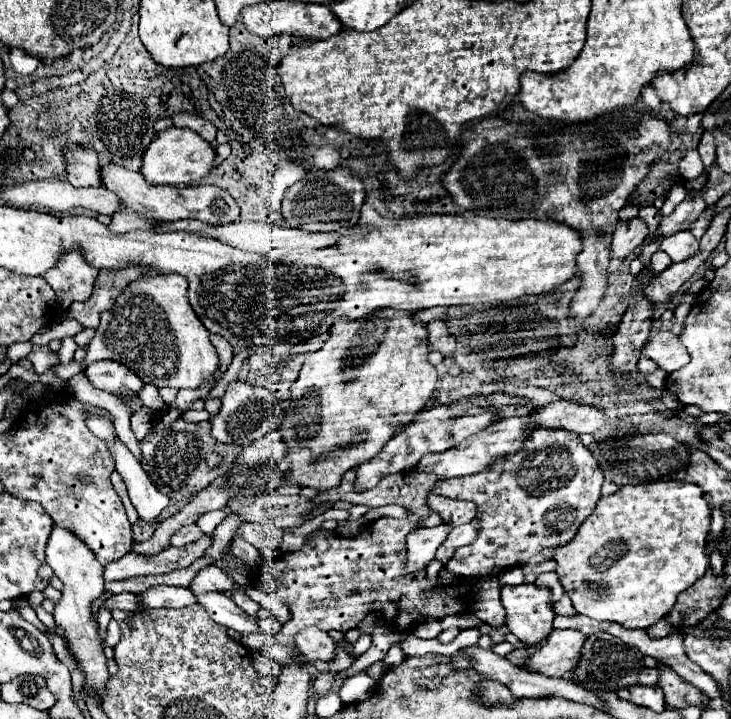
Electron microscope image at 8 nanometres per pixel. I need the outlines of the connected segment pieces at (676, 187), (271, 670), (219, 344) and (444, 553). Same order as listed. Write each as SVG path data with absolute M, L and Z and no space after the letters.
M674 182L674 184L670 186L670 190L668 190L668 198L666 198L666 202L664 202L662 210L660 210L660 212L662 212L662 218L670 216L672 210L676 208L676 204L680 204L686 196L688 196L688 192L686 192L684 184L682 184L682 182Z
M254 652L252 660L254 660L254 668L260 676L272 676L272 678L280 676L280 664L274 664L274 660L270 660L268 656Z
M210 334L210 342L212 342L214 348L218 350L218 356L220 356L220 370L226 370L228 364L232 362L232 358L234 358L232 346L230 346L222 336L216 336L216 334Z
M476 518L470 524L460 524L460 526L452 528L450 534L448 534L448 538L444 540L442 548L438 548L436 558L442 564L446 564L452 558L452 554L454 554L456 548L460 548L464 544L472 544L474 540L476 540Z

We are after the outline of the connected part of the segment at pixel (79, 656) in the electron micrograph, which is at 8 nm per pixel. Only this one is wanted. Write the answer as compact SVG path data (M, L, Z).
M52 526L52 534L46 546L46 564L54 570L54 574L64 582L62 588L62 600L56 604L54 610L54 620L58 626L62 626L66 630L66 640L70 646L70 652L76 658L76 664L80 666L80 670L86 676L84 686L90 690L96 690L98 698L102 694L104 682L108 680L108 670L106 670L106 656L102 652L102 642L98 638L96 632L96 620L90 614L90 604L94 598L98 598L104 590L104 566L96 560L94 552L90 552L90 548L86 548L86 544L82 544L82 540L78 540L78 536L74 536L74 532L68 532L66 528L60 526Z

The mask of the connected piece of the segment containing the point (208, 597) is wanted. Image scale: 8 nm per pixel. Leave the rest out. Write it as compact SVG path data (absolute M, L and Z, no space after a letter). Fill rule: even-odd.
M204 592L196 596L198 604L212 616L214 622L232 628L240 634L254 634L260 632L256 618L248 616L242 608L234 604L234 600L222 592Z

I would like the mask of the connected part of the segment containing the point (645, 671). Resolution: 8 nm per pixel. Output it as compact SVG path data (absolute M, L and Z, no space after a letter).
M642 668L640 672L640 678L638 678L638 684L644 684L644 686L656 686L658 684L658 668Z

